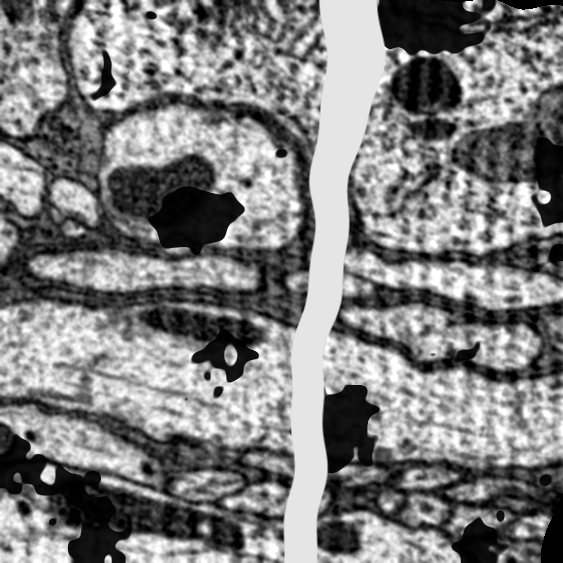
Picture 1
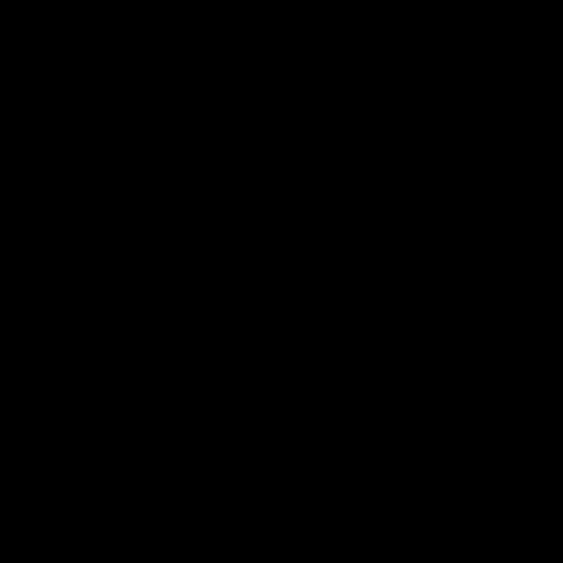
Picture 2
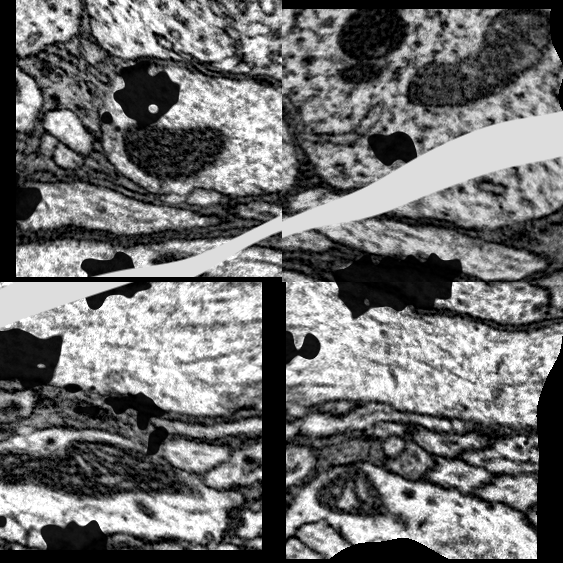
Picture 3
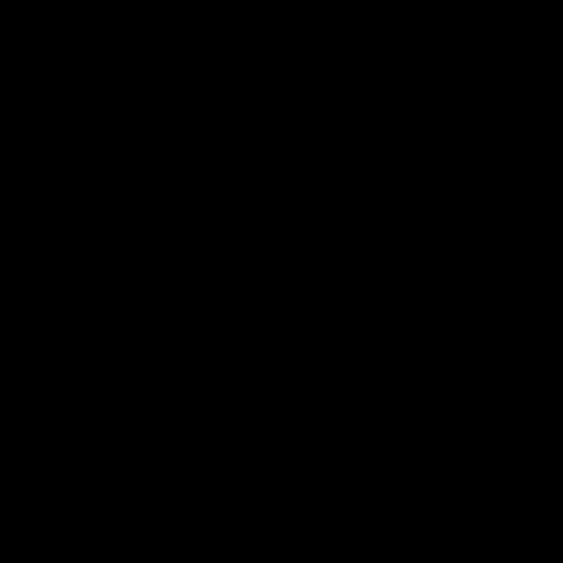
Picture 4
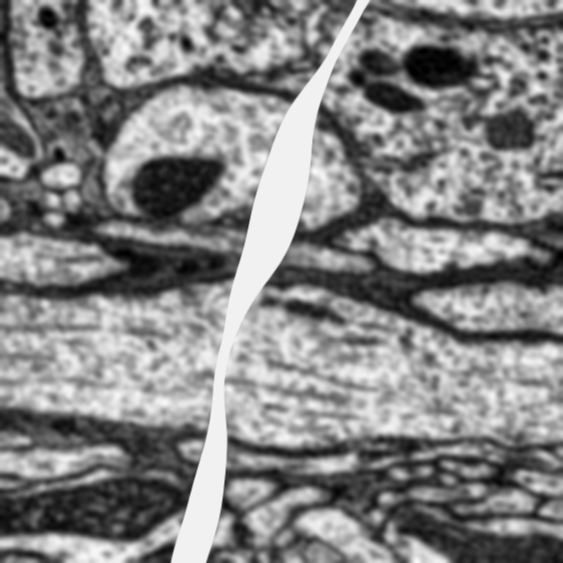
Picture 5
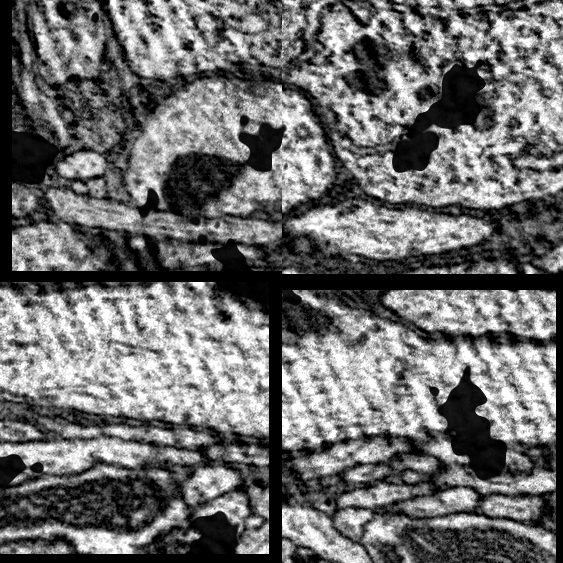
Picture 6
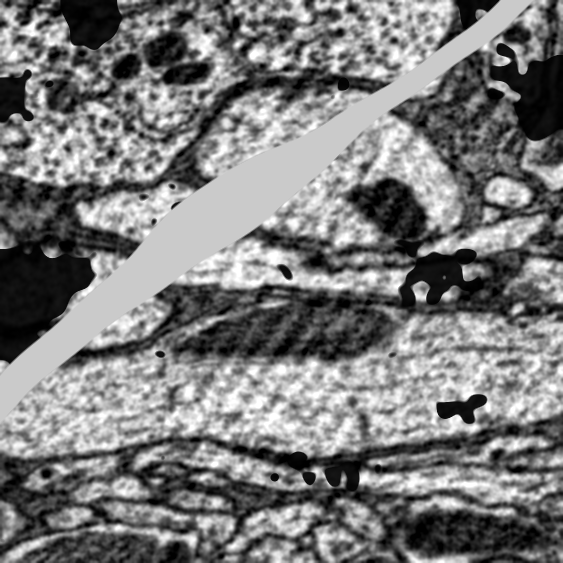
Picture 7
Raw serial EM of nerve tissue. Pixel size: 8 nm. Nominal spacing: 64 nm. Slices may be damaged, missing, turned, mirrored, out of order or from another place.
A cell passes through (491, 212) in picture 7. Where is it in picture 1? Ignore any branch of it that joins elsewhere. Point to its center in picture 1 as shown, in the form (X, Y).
(71, 230)

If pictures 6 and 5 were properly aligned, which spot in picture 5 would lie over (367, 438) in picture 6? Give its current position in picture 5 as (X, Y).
(397, 437)

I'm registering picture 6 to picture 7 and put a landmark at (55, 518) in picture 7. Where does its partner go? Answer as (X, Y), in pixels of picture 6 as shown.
(508, 508)

